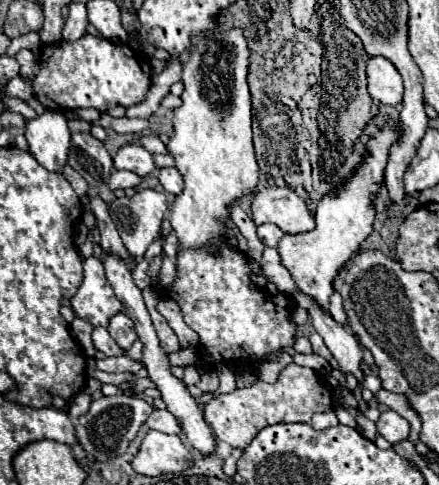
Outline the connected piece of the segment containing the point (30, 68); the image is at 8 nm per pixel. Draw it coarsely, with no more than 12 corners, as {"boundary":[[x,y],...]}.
{"boundary":[[20,50],[16,60],[24,78],[34,78],[38,70],[36,56]]}

